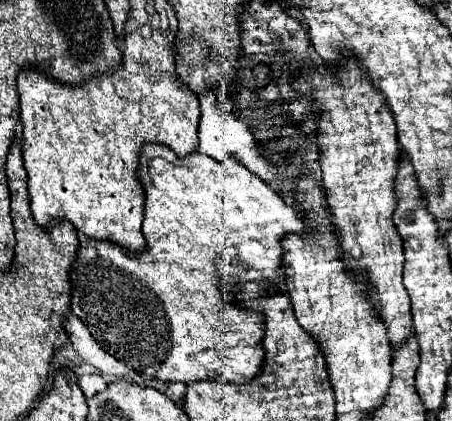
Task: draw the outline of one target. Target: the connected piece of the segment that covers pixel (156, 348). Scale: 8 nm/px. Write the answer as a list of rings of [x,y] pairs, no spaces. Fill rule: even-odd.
[[[145,145],[139,179],[145,187],[143,235],[149,249],[145,253],[129,253],[117,245],[81,237],[79,257],[73,265],[75,269],[71,269],[73,313],[109,355],[137,373],[165,383],[181,381],[185,385],[193,381],[253,381],[265,361],[263,317],[239,305],[235,293],[245,283],[281,285],[285,281],[281,243],[291,233],[307,237],[309,231],[303,219],[263,179],[235,159],[221,163],[201,153],[179,159],[165,145]],[[217,259],[227,265],[221,269]]]

